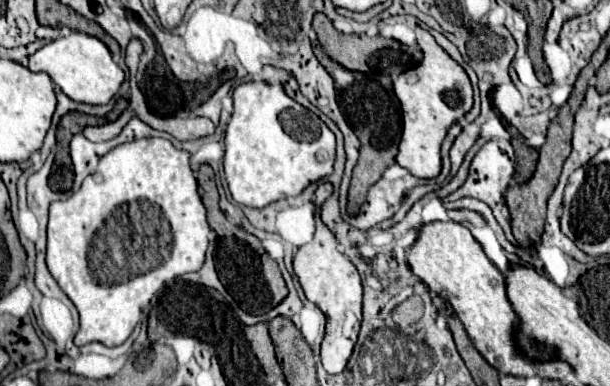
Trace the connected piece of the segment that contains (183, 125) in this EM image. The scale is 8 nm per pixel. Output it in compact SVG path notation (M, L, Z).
M153 115L153 119L149 119L149 127L157 129L157 131L171 133L179 141L191 141L191 139L199 139L199 137L207 137L207 135L215 133L213 121L209 121L205 117L195 117L195 119L179 119L179 117L161 119L161 117Z

